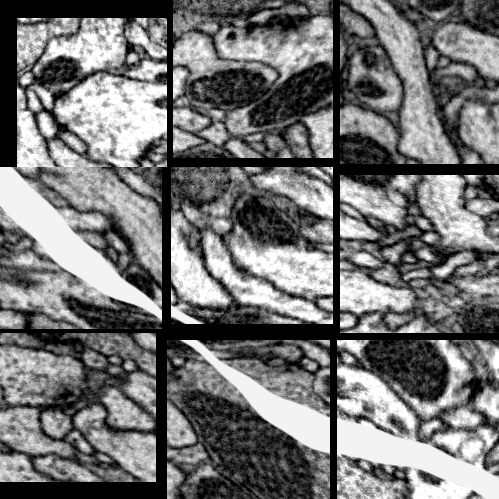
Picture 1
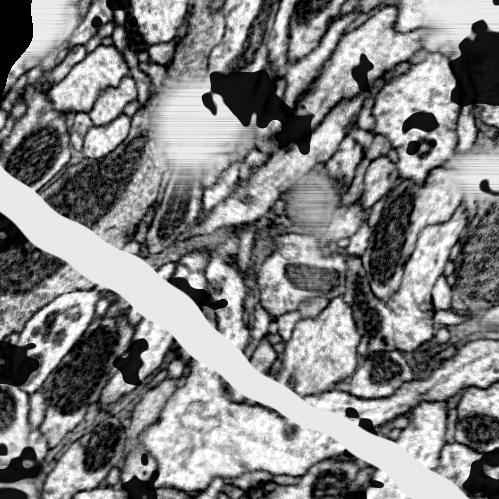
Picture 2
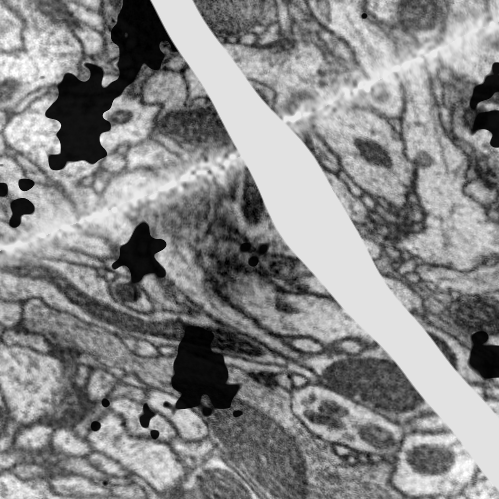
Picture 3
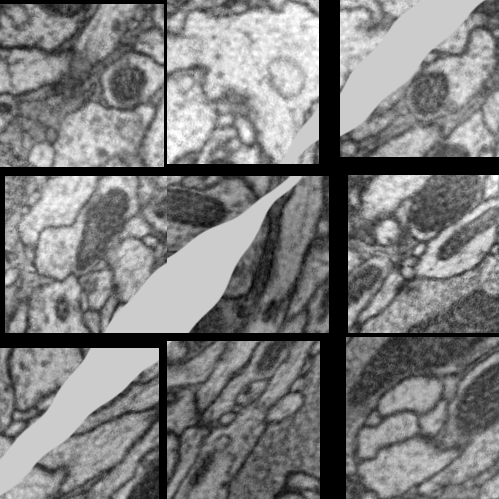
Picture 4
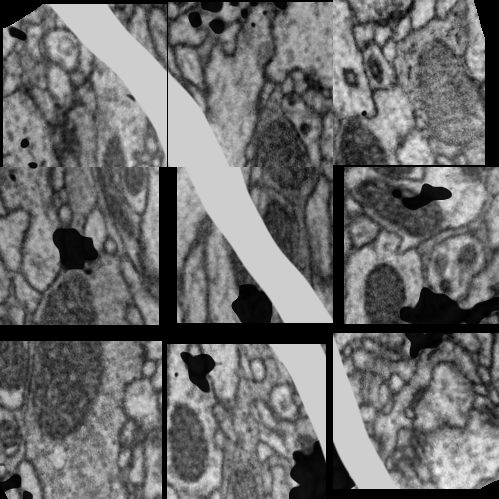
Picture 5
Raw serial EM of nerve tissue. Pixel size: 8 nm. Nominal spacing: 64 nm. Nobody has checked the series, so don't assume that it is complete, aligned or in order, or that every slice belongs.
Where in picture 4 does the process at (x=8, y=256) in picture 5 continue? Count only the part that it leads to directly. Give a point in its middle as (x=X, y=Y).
(x=394, y=428)

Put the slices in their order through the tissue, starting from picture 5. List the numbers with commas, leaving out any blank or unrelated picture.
5, 1, 3, 2, 4

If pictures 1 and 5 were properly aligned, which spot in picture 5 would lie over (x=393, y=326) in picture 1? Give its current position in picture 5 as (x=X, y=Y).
(x=206, y=409)

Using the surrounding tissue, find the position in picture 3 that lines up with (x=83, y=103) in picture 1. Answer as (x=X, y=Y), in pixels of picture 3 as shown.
(x=33, y=124)

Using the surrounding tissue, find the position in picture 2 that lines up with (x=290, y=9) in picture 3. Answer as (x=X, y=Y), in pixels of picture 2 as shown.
(x=467, y=326)

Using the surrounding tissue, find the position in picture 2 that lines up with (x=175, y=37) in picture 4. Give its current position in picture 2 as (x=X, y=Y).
(x=316, y=444)

